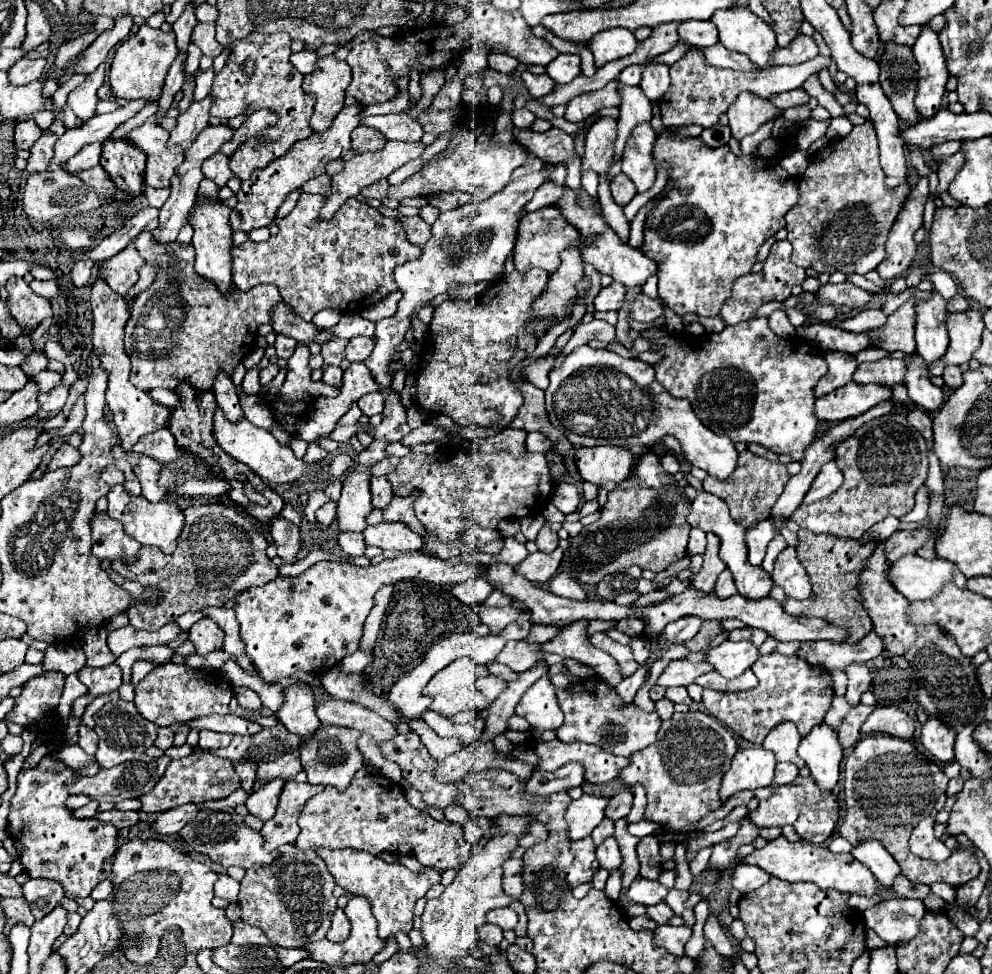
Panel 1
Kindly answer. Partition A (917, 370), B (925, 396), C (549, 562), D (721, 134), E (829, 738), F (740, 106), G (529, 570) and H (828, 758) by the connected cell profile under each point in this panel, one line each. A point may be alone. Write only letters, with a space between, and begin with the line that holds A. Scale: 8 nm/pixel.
A B
C G
D
E H
F

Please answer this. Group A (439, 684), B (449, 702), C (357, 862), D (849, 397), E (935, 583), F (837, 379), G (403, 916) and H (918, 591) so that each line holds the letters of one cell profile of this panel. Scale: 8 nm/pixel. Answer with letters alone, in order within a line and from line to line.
A B
C G
D
E H
F

